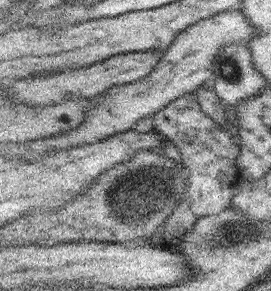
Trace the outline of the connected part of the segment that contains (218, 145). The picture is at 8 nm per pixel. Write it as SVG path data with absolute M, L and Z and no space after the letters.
M188 93L181 99L170 103L170 105L153 116L154 128L166 135L175 146L180 150L185 166L190 169L188 182L188 196L193 203L195 213L201 217L208 217L220 214L228 207L233 206L233 200L237 192L237 186L241 181L241 170L239 167L239 158L243 148L234 140L234 134L221 124L218 124L207 111L201 106L197 93Z

